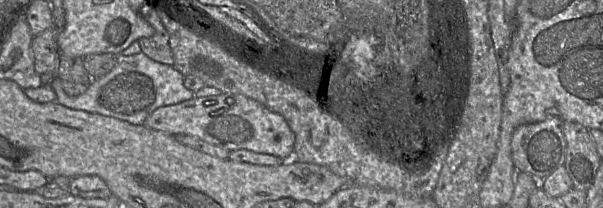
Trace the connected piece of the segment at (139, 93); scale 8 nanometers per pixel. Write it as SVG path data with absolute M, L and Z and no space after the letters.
M139 53L131 56L118 56L115 67L107 74L93 79L88 88L79 96L71 97L62 88L62 81L57 76L50 81L50 86L56 93L56 101L70 109L83 110L107 117L116 118L116 113L99 107L101 102L106 108L123 114L133 114L149 110L151 114L160 107L175 105L195 97L194 93L184 86L184 76L173 66L156 62Z

